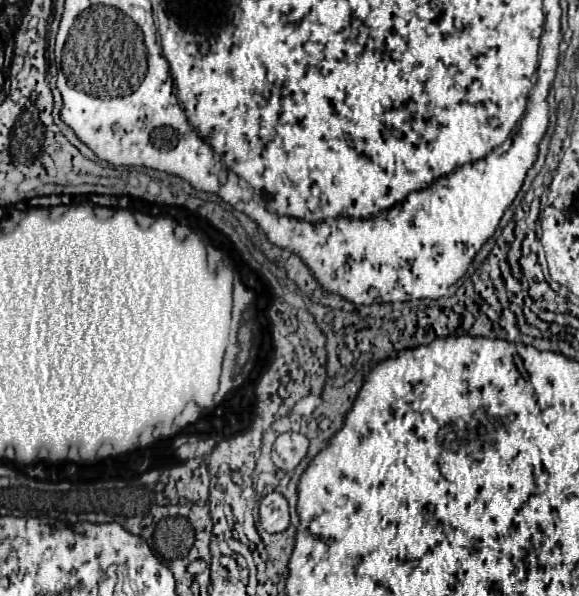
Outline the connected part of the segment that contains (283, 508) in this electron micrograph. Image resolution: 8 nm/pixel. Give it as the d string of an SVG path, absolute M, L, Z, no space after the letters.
M269 492L261 498L259 522L267 532L283 532L289 526L289 506L279 492Z

